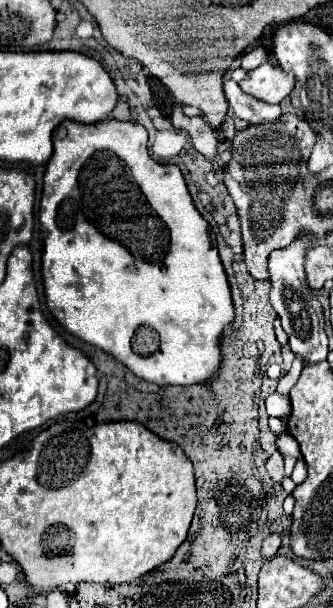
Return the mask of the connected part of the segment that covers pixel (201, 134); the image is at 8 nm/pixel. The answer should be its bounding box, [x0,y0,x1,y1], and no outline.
[171,106,219,160]

